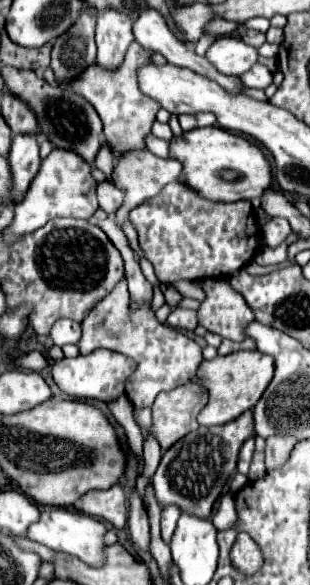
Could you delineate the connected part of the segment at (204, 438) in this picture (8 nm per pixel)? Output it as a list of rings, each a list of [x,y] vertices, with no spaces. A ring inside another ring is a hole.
[[[247,410],[239,418],[221,426],[199,426],[179,442],[175,442],[161,458],[153,476],[155,496],[159,504],[177,504],[183,512],[209,518],[225,484],[237,472],[237,456],[245,440],[253,436],[253,412]]]

